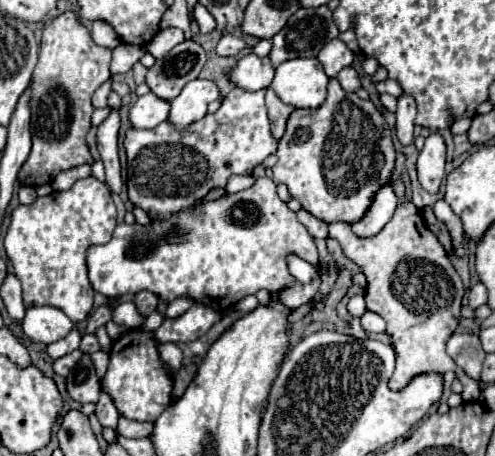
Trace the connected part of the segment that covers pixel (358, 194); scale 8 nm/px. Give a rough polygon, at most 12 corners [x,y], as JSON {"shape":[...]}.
{"shape":[[329,80],[291,112],[273,182],[327,224],[361,220],[397,160],[371,100]]}

